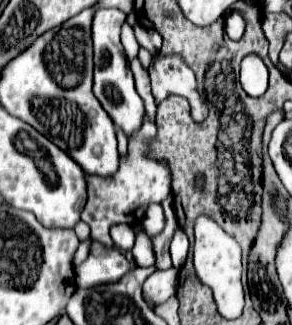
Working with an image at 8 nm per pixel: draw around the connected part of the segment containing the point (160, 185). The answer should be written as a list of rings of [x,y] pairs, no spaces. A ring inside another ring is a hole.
[[[144,115],[142,127],[128,137],[128,151],[126,155],[120,155],[120,167],[116,175],[100,177],[100,175],[84,175],[86,177],[86,189],[88,189],[88,201],[80,213],[80,219],[90,225],[92,239],[100,241],[106,247],[112,247],[110,239],[110,227],[118,223],[126,225],[138,225],[144,217],[144,211],[150,203],[162,203],[170,193],[170,171],[164,167],[164,163],[156,163],[144,155],[146,141],[156,135],[156,125],[148,115]]]

